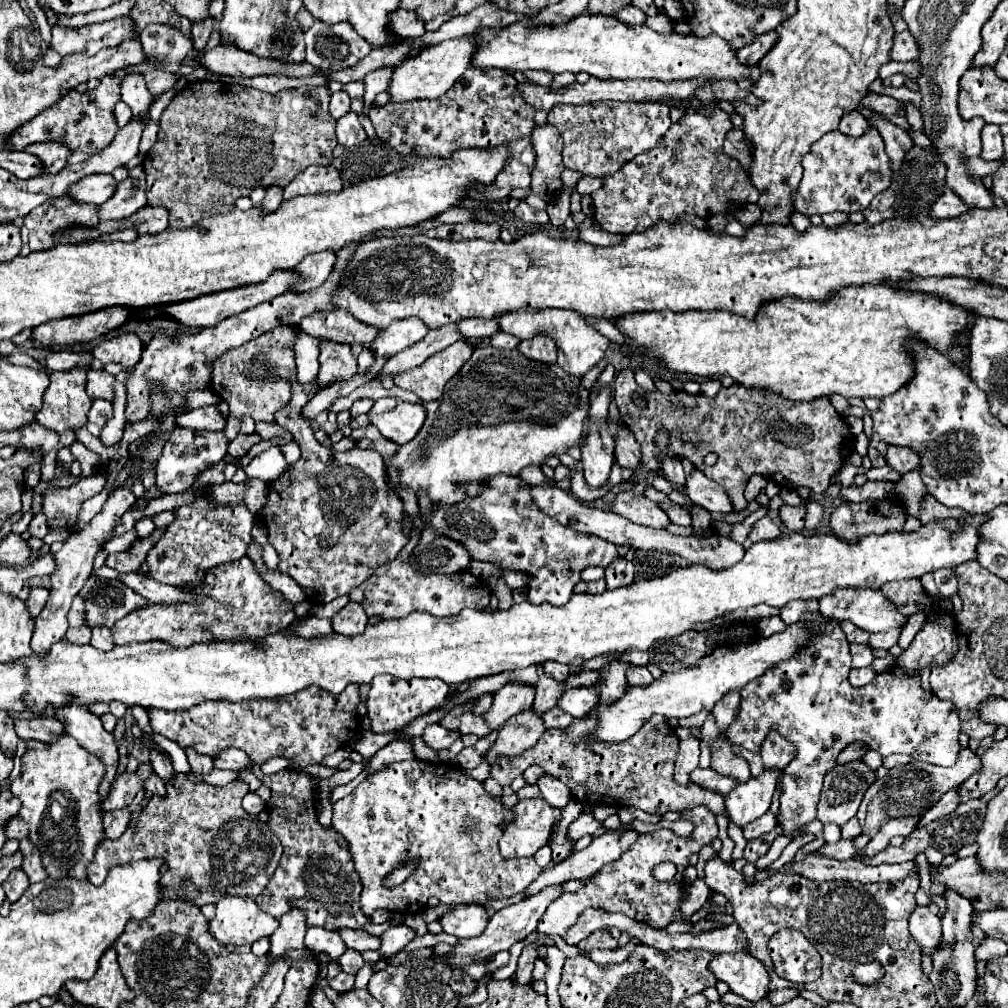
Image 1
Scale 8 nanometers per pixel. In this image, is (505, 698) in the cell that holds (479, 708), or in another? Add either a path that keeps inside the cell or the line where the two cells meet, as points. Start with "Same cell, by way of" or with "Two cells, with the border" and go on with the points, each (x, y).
Two cells, with the border (482, 716), (484, 715), (484, 713), (487, 713), (490, 710), (490, 707), (493, 703), (493, 694)

